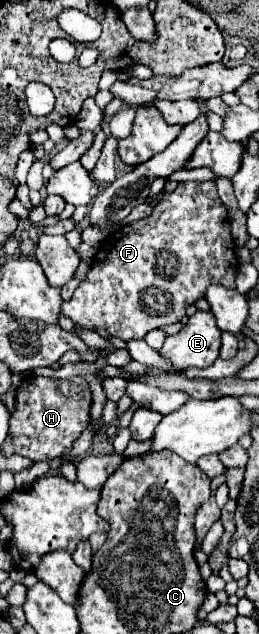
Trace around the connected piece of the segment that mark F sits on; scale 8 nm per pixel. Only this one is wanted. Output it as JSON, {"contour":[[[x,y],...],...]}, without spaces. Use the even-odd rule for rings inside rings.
{"contour":[[[214,181],[178,183],[176,191],[166,193],[150,217],[128,223],[104,239],[100,251],[94,257],[88,279],[74,291],[70,301],[64,301],[62,315],[92,331],[106,329],[112,337],[122,341],[144,339],[150,329],[182,321],[186,307],[202,299],[212,283],[224,285],[224,281],[232,281],[234,277],[234,271],[230,269],[236,267],[236,257],[230,255],[234,241],[226,219],[228,213],[218,199]]]}

